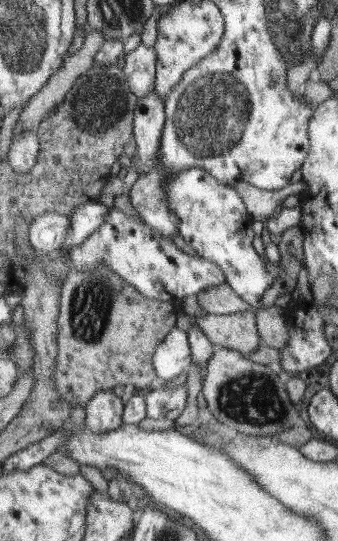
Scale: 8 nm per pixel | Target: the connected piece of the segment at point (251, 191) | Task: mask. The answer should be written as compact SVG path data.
M293 182L280 190L260 190L249 184L238 183L233 190L243 201L245 211L252 221L266 221L269 219L279 202L287 196L300 195L304 187L301 182Z

